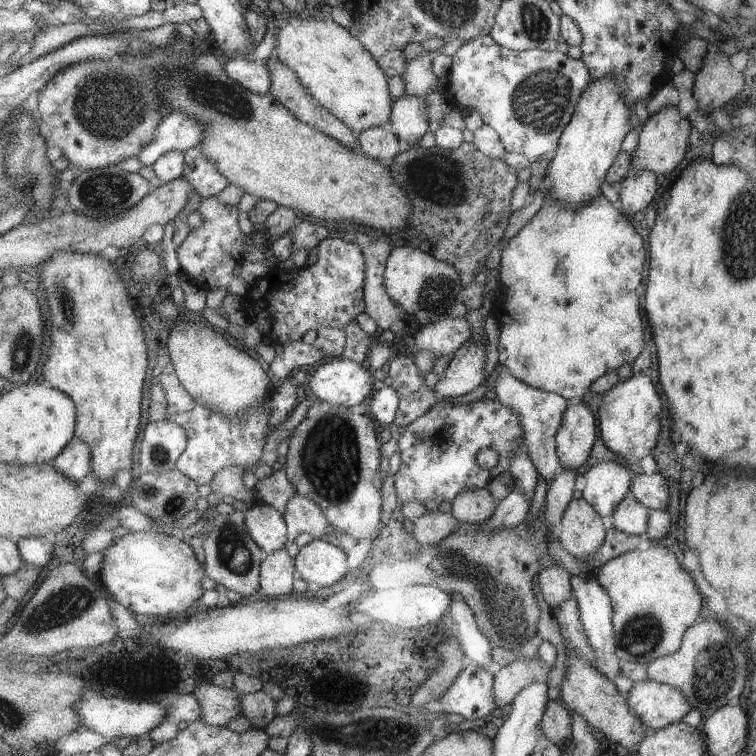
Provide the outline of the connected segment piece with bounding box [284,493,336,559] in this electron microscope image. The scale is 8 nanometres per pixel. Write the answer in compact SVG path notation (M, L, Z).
M295 493L295 496L287 502L284 518L287 532L289 532L285 548L289 550L293 559L300 551L299 547L293 543L299 534L308 533L314 539L331 540L336 533L335 526L327 520L321 506L298 493Z

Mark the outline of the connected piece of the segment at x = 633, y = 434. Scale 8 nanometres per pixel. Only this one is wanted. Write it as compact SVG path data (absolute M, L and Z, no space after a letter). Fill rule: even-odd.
M635 374L629 380L620 380L619 384L602 397L599 409L599 426L601 438L609 451L631 462L639 462L657 448L661 434L659 412L663 402L655 384L645 374Z

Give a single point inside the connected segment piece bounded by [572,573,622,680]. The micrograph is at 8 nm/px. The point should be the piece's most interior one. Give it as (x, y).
(596, 611)

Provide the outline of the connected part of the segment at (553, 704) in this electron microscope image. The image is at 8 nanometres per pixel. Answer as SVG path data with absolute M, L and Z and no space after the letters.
M549 700L544 720L541 722L545 738L560 748L565 744L565 740L572 738L572 723L571 710L564 702Z

